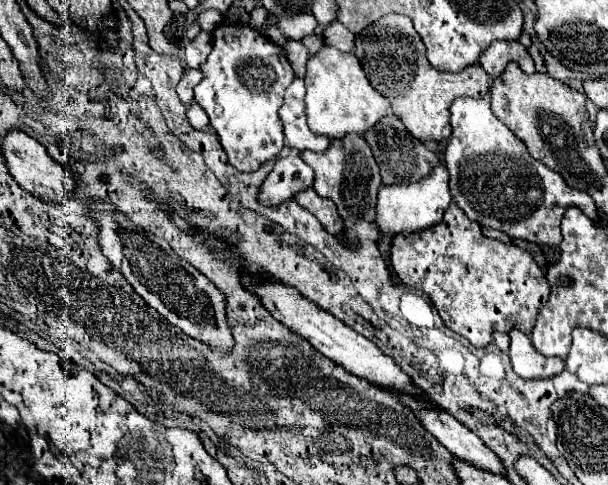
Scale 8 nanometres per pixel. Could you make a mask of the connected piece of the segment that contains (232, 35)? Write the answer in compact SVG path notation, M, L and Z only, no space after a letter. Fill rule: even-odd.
M220 24L212 36L214 50L200 66L202 80L194 88L194 100L208 114L210 126L228 154L228 162L240 172L254 172L284 148L284 128L278 110L284 104L286 88L296 76L284 48L256 28Z

